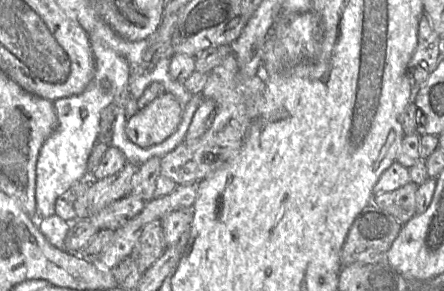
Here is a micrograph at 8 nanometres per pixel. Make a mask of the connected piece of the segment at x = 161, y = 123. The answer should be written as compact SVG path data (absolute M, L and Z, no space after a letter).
M165 93L127 120L125 132L141 148L164 142L178 128L184 106L172 93Z

